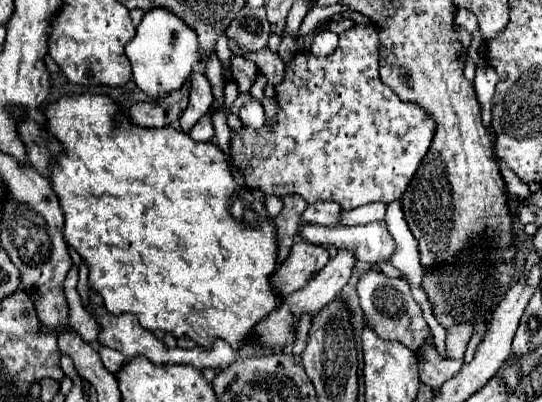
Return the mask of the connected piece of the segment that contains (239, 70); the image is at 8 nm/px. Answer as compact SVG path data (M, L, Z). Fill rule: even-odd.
M232 56L230 60L230 70L232 70L232 78L238 86L238 92L248 94L250 86L254 84L254 78L258 74L258 66L242 56Z

